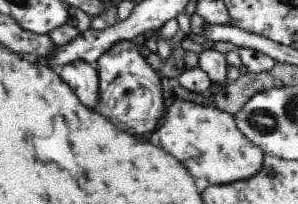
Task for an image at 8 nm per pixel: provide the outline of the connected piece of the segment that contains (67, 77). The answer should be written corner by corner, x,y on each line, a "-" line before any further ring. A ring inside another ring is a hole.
78,59
72,65
56,70
56,73
83,106
93,110
99,104
100,86
95,65

